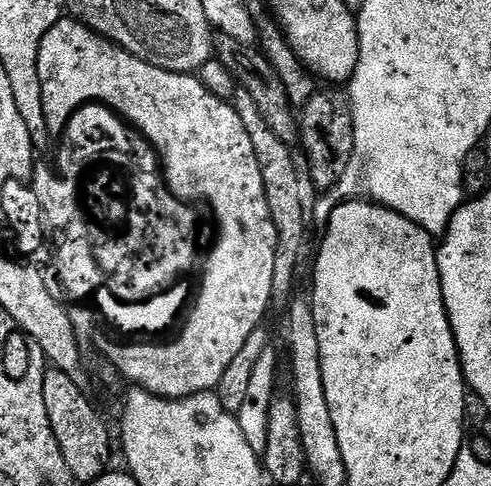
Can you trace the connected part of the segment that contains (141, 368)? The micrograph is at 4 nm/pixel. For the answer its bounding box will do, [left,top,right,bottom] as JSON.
[31,17,277,399]

